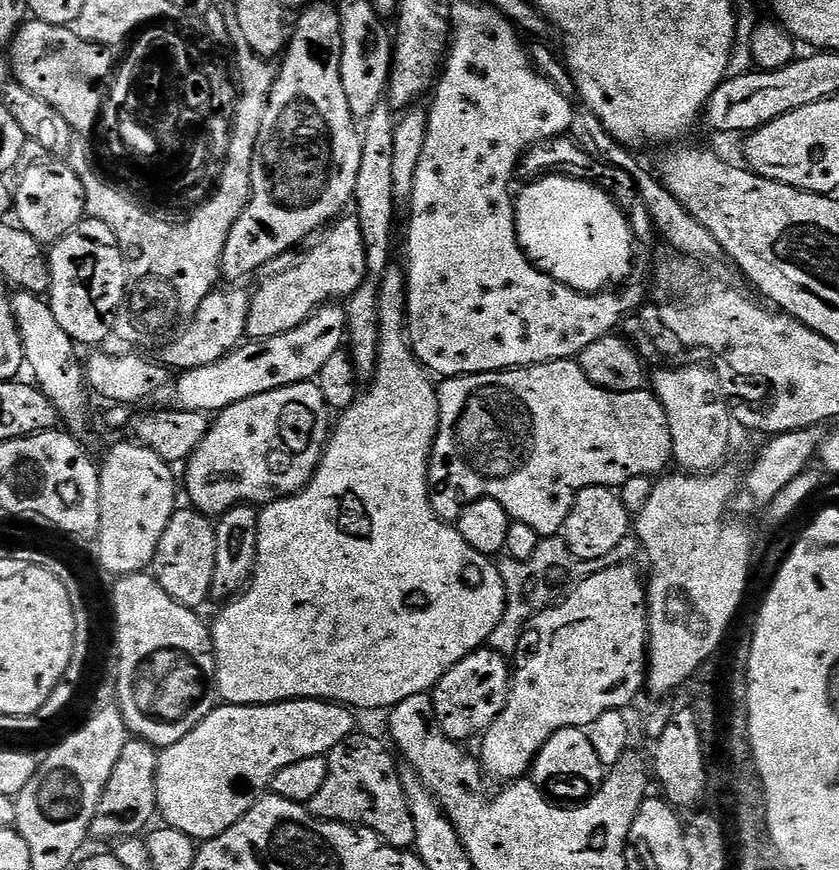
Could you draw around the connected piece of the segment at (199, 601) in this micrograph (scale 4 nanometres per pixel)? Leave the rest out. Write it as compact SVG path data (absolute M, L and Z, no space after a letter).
M191 506L181 507L172 513L166 530L162 533L162 542L150 565L151 575L182 606L200 610L204 603L209 603L214 582L214 554L218 550L216 525L202 512Z

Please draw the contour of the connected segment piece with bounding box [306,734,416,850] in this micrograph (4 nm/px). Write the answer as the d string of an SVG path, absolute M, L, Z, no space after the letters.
M360 735L346 737L328 753L326 782L306 807L320 820L333 820L339 824L355 824L358 828L369 828L390 846L411 849L416 842L414 818L410 814L408 799L400 781L401 769L396 768L397 757L388 753L389 745L384 745L378 737Z

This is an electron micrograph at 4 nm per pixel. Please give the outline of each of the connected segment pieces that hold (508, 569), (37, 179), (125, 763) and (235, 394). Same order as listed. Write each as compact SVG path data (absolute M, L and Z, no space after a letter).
M560 534L543 537L529 560L504 558L499 561L498 567L502 574L503 588L506 590L506 606L502 622L494 626L494 634L490 634L487 647L509 658L515 657L522 634L535 616L553 604L560 603L585 576L593 576L598 571L597 561L578 560L572 556L563 535Z
M44 158L41 164L32 164L24 172L20 185L14 188L14 216L20 227L26 230L38 243L51 246L57 240L61 240L65 234L71 232L74 226L78 226L85 219L86 190L82 186L82 178L74 174L72 165L60 158Z
M129 738L126 746L122 746L122 754L118 754L118 762L114 762L114 774L110 774L110 782L106 782L106 790L92 819L90 836L93 841L119 842L128 837L139 837L153 823L151 820L157 819L156 771L159 761L160 752L144 740Z
M340 302L322 304L312 311L312 316L306 318L306 322L286 334L261 340L249 339L241 343L235 352L228 353L210 366L181 371L171 389L175 409L218 414L226 406L234 406L234 402L242 402L291 384L315 381L326 362L345 347L348 319L344 310L345 305Z

